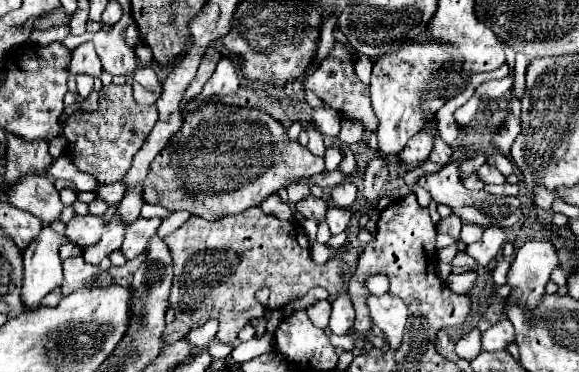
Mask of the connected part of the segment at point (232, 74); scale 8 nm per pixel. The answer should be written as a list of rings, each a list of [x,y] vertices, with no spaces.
[[[222,56],[212,78],[206,82],[202,90],[202,98],[208,100],[214,94],[230,94],[230,92],[236,92],[238,86],[240,86],[240,78],[238,78],[234,60],[230,56]]]

